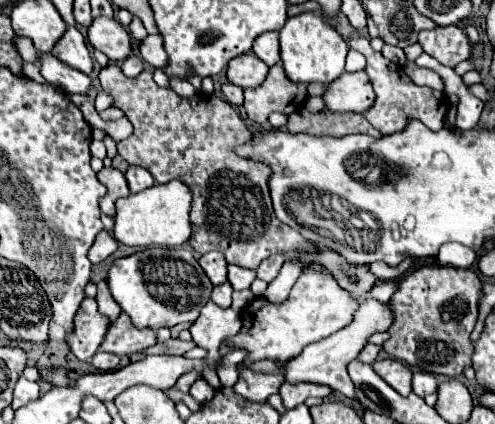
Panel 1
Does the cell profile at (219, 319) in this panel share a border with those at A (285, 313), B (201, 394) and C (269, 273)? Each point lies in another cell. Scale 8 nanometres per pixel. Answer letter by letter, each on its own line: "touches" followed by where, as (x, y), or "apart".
A: touches (237, 333)
B: touches (209, 383)
C: apart

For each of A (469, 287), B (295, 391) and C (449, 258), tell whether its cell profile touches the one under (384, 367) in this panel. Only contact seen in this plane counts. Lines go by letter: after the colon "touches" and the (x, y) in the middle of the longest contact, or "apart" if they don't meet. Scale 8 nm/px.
A: touches (400, 361)
B: apart
C: apart

